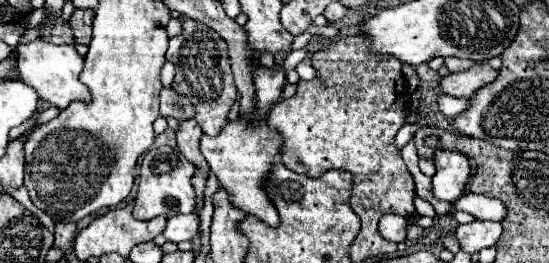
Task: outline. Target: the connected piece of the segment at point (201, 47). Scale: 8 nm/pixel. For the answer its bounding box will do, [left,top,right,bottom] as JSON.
[167,17,237,137]

